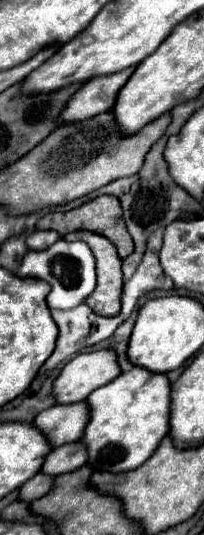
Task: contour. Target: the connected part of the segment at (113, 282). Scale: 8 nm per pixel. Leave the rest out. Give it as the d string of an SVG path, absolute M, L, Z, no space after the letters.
M74 231L64 237L66 241L86 241L90 245L94 257L96 257L96 269L98 269L98 285L94 293L84 301L96 315L102 317L114 317L120 313L120 297L122 297L122 259L118 257L114 245L90 231Z

